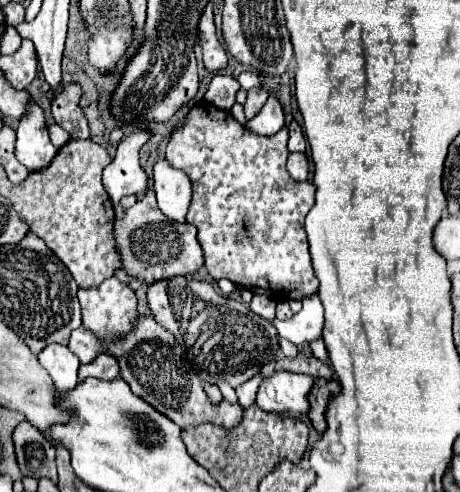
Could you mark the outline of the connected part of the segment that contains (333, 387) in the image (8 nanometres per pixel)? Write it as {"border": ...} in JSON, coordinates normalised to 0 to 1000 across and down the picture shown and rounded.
{"border":[[[687,772],[683,789],[678,789],[678,801],[674,801],[674,854],[678,854],[678,866],[687,870],[691,882],[704,882],[709,878],[709,829],[713,829],[713,817],[722,805],[739,801],[739,776],[730,772]]]}

